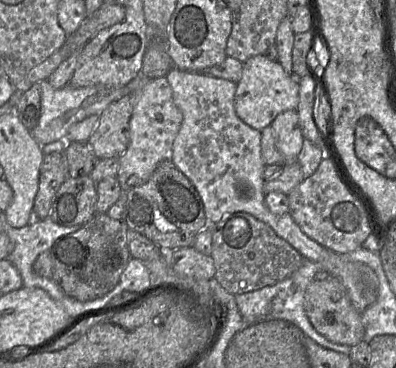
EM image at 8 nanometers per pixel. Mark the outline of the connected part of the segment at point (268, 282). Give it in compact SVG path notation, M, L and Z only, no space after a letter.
M246 212L226 214L217 223L209 223L212 231L212 253L217 282L229 293L236 295L271 286L287 278L302 264L304 257L281 238L268 224Z

